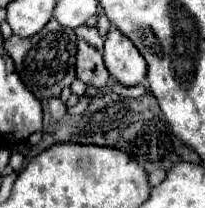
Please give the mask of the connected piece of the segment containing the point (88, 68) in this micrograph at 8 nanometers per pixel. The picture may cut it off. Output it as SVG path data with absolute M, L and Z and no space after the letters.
M84 40L78 42L76 76L90 88L104 88L110 78L106 66L104 66L104 60L102 60L102 52Z

